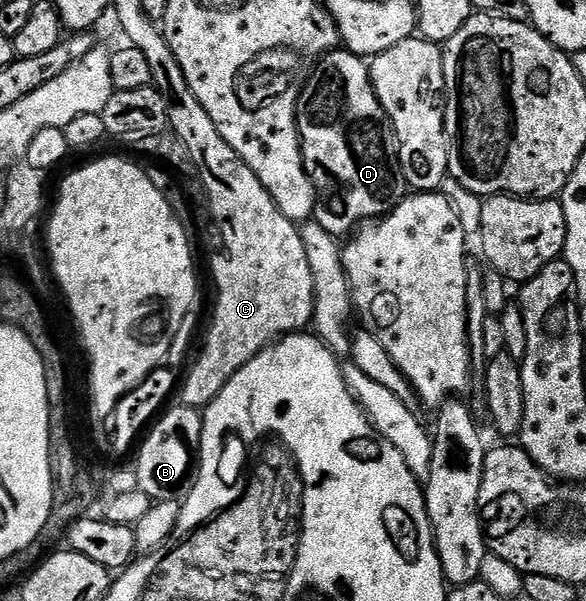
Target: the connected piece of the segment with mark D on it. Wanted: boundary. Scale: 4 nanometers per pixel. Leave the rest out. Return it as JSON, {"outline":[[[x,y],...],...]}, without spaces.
{"outline":[[[337,48],[317,62],[298,96],[296,127],[300,133],[304,167],[316,185],[318,201],[314,220],[322,224],[326,232],[351,235],[360,223],[383,218],[408,197],[410,187],[400,167],[400,147],[396,144],[392,121],[372,86],[369,63],[361,55],[352,54],[347,48]]]}

